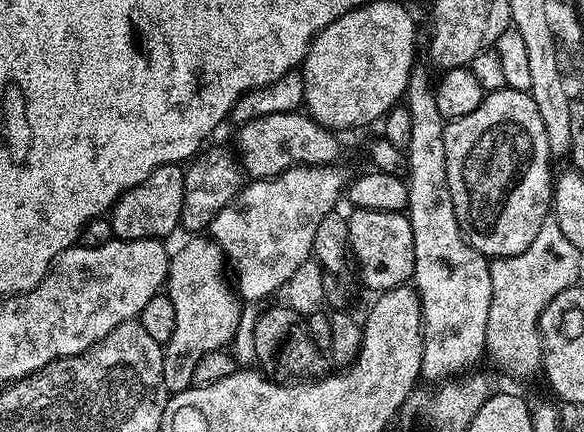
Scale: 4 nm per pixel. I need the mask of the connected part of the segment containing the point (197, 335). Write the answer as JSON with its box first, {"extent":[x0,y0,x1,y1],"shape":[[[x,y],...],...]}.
{"extent":[163,235,242,394],"shape":[[[198,235],[189,238],[177,252],[171,254],[169,271],[167,273],[166,294],[172,299],[172,307],[176,312],[176,328],[169,343],[163,348],[164,381],[167,392],[171,394],[182,393],[191,388],[194,382],[196,364],[209,351],[223,349],[229,346],[240,330],[242,323],[241,300],[233,286],[227,282],[226,256],[221,246],[213,238]]]}

